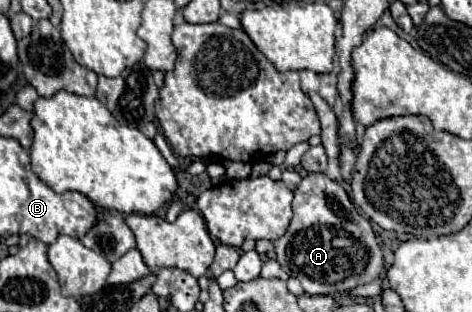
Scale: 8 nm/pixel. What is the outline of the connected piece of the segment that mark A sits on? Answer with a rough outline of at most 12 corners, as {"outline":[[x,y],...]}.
{"outline":[[324,173],[294,189],[274,243],[308,295],[384,271],[376,233]]}

